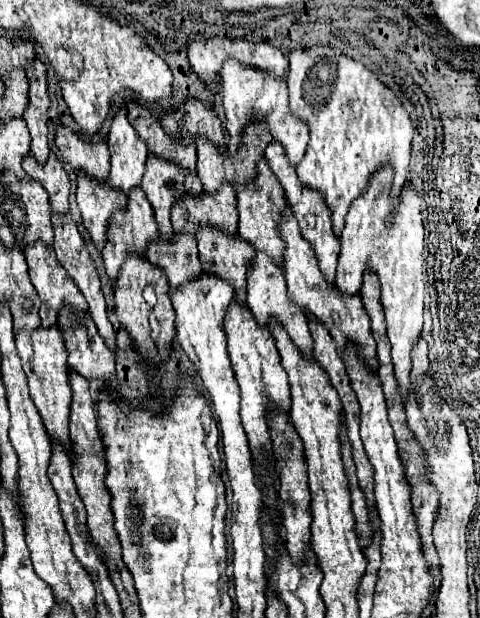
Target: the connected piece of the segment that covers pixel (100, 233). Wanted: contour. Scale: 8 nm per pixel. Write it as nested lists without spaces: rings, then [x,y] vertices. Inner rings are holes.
[[[83,172],[77,174],[77,184],[77,204],[83,216],[83,226],[101,250],[105,246],[109,216],[113,210],[125,206],[127,196],[123,196],[123,192],[115,192],[109,184],[95,184],[95,180],[91,180],[91,176],[83,176]]]

